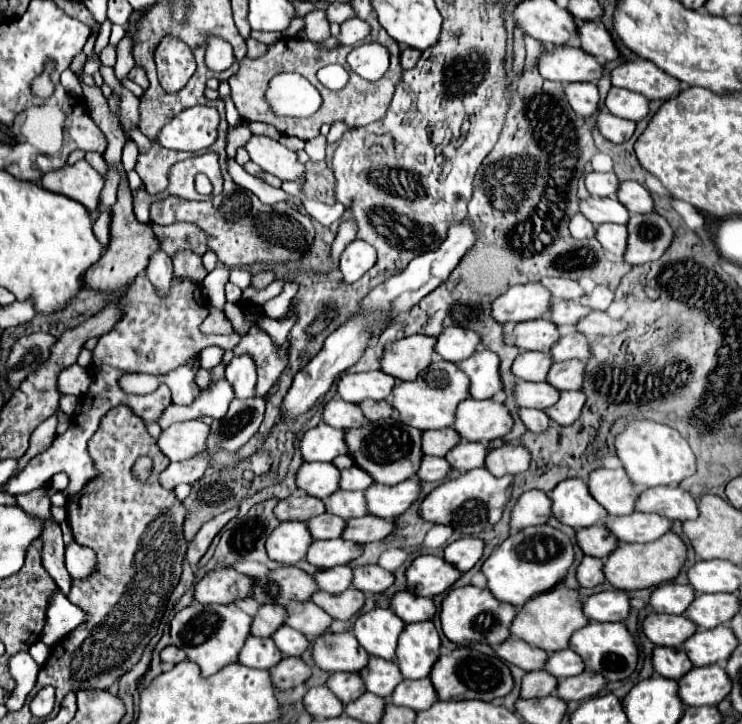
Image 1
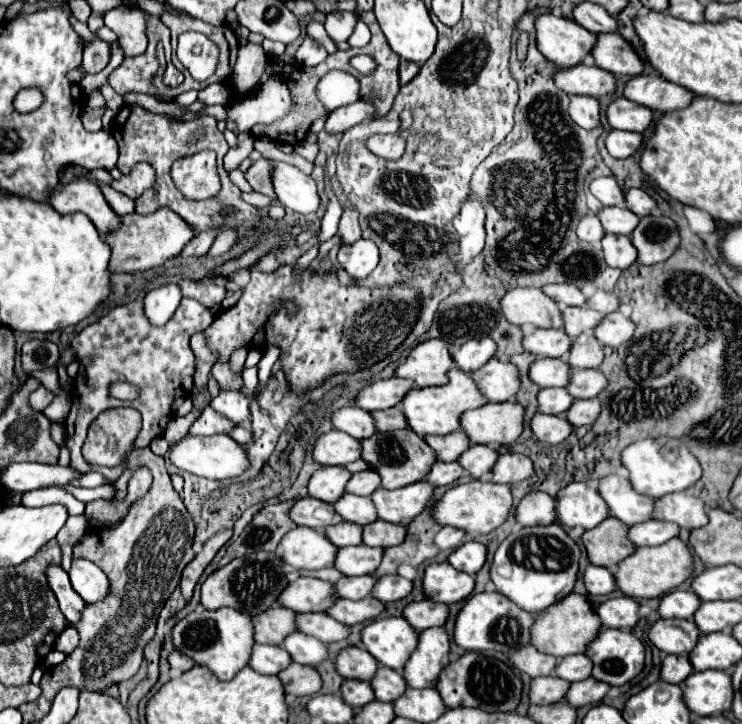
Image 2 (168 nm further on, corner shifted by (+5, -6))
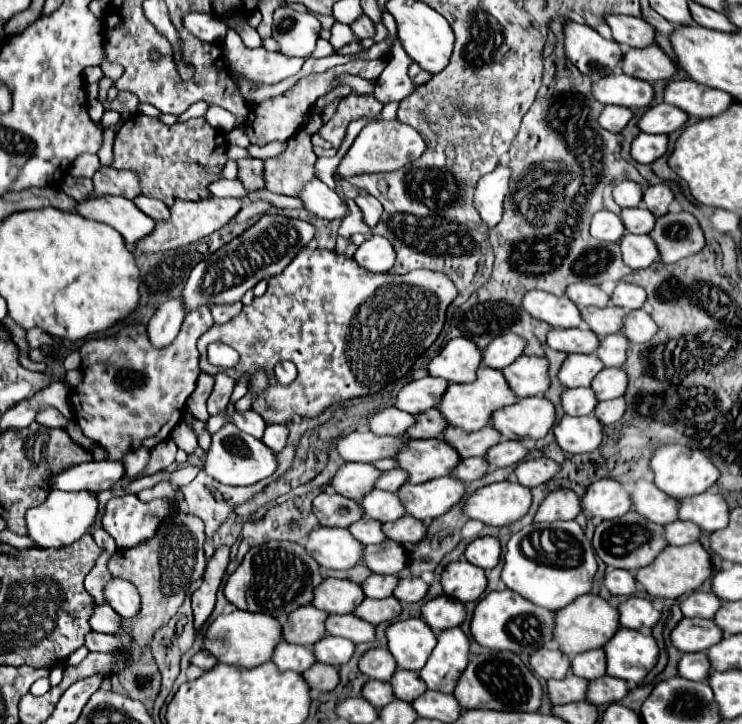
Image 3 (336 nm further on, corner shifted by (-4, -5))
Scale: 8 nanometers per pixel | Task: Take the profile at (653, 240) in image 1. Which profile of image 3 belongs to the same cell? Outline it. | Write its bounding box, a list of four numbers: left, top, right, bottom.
[649,213,705,263]

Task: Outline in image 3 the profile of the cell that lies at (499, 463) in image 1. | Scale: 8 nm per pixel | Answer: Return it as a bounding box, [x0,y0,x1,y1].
[515,457,559,487]

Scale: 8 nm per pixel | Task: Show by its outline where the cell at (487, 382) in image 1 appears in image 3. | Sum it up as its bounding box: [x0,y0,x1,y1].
[503,355,549,397]

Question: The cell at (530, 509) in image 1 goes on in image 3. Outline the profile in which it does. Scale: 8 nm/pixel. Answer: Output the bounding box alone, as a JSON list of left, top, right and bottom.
[535,489,579,521]

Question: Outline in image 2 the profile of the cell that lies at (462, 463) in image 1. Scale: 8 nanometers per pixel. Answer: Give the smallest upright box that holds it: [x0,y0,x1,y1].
[458,444,498,478]

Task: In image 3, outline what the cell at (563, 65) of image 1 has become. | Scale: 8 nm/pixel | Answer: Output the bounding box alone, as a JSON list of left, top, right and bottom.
[591,73,653,109]

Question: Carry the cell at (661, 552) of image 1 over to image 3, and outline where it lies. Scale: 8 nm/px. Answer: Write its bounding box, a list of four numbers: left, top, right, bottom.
[635,541,713,599]

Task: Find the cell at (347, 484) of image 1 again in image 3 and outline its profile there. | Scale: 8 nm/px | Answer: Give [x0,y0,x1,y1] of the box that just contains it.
[375,469,407,493]

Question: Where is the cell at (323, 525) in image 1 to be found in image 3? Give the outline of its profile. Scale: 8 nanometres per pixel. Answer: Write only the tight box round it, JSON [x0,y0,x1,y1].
[349,519,385,545]

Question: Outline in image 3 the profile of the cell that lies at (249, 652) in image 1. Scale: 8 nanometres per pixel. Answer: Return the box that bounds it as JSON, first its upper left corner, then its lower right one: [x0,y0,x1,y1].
[271,641,315,673]

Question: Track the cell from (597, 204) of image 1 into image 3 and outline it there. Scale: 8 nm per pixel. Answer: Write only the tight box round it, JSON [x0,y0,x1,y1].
[619,207,655,233]

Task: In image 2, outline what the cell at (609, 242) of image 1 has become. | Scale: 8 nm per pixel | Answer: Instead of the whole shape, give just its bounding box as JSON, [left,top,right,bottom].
[602,234,638,270]

